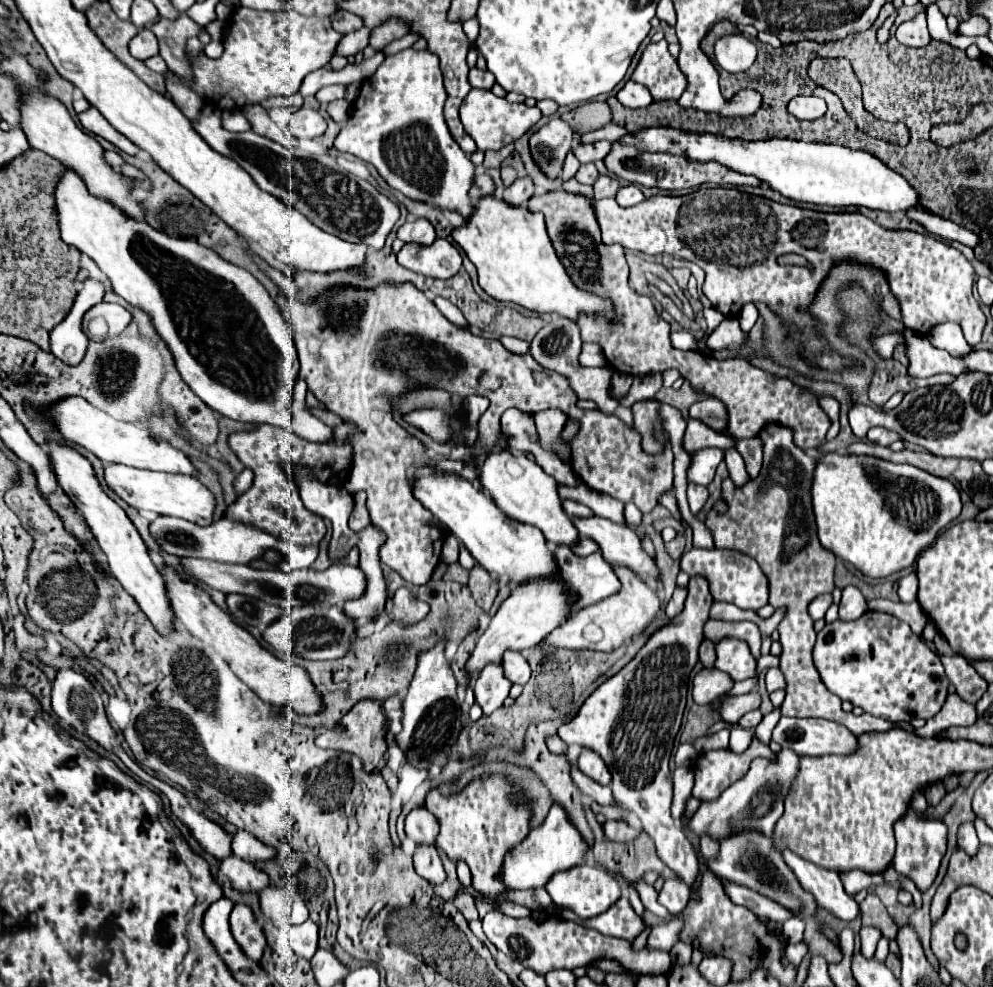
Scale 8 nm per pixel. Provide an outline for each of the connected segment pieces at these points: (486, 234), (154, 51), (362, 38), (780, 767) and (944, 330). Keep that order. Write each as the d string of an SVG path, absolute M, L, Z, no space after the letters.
M490 195L490 199L476 203L476 213L468 223L454 229L452 235L478 269L480 287L492 299L514 303L536 313L558 313L572 321L578 321L582 313L610 323L620 321L610 299L600 299L574 285L552 247L542 213L530 213L526 207L506 207L506 203Z
M150 29L138 31L138 35L130 41L130 55L140 61L158 55L158 41L154 39L154 33Z
M362 27L358 31L348 33L342 39L342 43L338 45L338 53L340 55L356 55L356 53L362 53L368 47L368 41L370 41L370 29L368 27Z
M792 749L778 751L774 761L764 757L754 759L748 773L742 779L730 785L720 795L720 799L702 803L696 815L686 823L696 835L702 835L706 831L716 839L724 839L726 835L730 835L730 831L740 831L742 827L758 827L758 831L762 831L764 835L772 835L776 821L784 813L784 799L798 775L800 769L798 763L800 763L800 755L794 753Z
M956 323L938 325L928 339L930 339L930 343L934 347L944 349L944 351L948 351L954 357L962 357L962 355L972 351L972 347L964 339L964 333L962 333L960 325L956 325Z

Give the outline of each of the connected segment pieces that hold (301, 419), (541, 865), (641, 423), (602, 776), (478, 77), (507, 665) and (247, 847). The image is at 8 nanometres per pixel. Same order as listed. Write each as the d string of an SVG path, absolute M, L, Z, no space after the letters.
M302 379L296 381L294 387L294 421L289 429L292 429L296 435L308 439L308 441L318 441L324 443L324 423L316 419L310 411L306 411L306 383Z
M554 803L544 825L540 829L534 829L530 833L530 839L526 839L526 843L522 843L522 847L514 847L514 851L510 851L510 855L506 855L502 875L506 879L506 885L516 891L530 889L530 887L544 887L554 873L580 865L584 861L586 853L588 853L588 845L586 845L584 837L570 821L566 809L558 803Z
M656 399L638 401L632 405L634 431L642 437L642 451L656 455L664 451L668 435L660 417L660 403Z
M582 749L580 757L578 757L578 769L582 773L586 773L588 777L596 779L600 785L608 785L612 781L612 775L610 775L606 763L602 761L602 757L590 749Z
M478 67L470 69L470 83L478 89L490 89L494 85L494 75L490 71L482 71Z
M506 651L504 659L502 659L502 665L504 665L506 677L512 683L518 683L518 685L526 685L528 683L532 671L530 671L530 665L528 665L528 661L526 661L526 657L522 653Z
M238 831L234 835L234 843L232 843L232 853L234 855L242 855L242 859L250 859L252 863L258 861L266 861L276 857L276 849L270 845L264 845L260 839L256 839L252 833L248 831Z

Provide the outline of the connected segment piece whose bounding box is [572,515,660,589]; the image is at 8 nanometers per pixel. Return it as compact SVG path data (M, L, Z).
M592 515L592 517L586 517L586 519L574 517L572 521L574 521L574 525L576 525L576 529L578 529L578 533L580 533L582 537L588 537L588 539L592 539L592 541L598 545L598 549L600 549L600 553L602 553L602 557L604 557L610 565L630 567L630 569L632 569L634 573L638 573L644 581L648 581L654 589L658 587L660 571L658 571L658 567L656 567L654 559L652 559L652 557L650 557L650 555L642 549L638 535L636 535L630 527L626 527L626 525L618 525L618 523L610 521L610 519L598 517L598 515Z

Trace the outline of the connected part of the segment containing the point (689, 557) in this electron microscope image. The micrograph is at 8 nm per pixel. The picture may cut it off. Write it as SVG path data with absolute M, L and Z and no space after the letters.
M692 549L684 553L680 561L680 571L684 571L690 577L706 577L714 601L734 603L740 609L760 609L768 603L766 575L762 575L762 569L758 567L758 563L754 563L754 559L738 551L710 549L706 553L694 553Z

